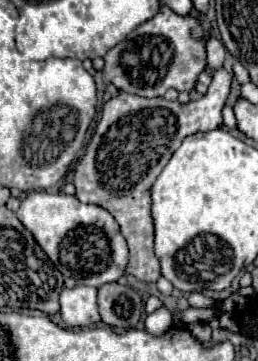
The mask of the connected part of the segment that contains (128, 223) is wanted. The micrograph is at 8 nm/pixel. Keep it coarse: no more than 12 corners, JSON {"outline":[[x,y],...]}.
{"outline":[[232,72],[188,104],[118,90],[74,168],[154,284],[150,188],[186,136],[222,126]]}

